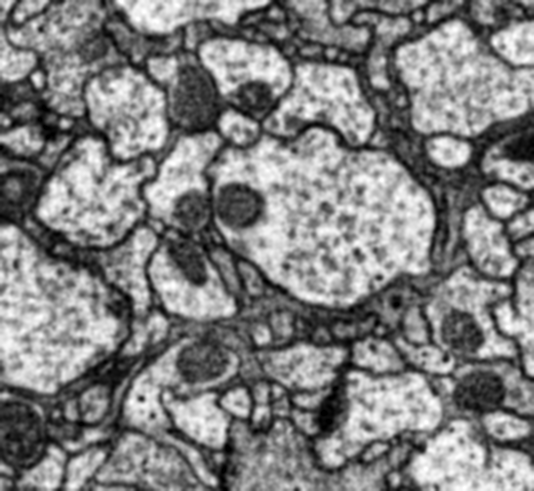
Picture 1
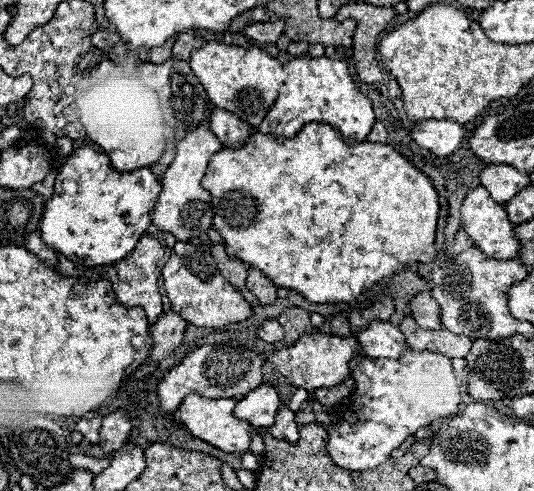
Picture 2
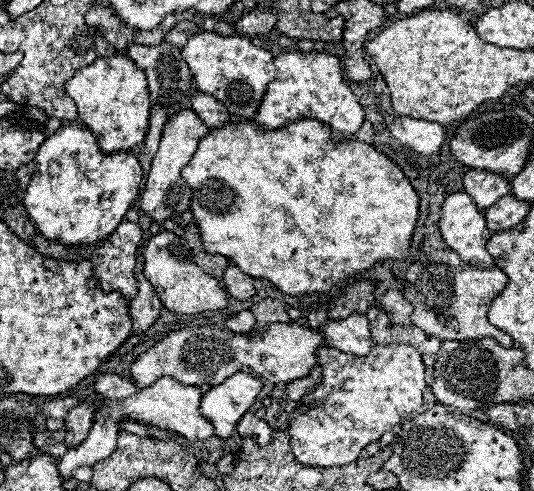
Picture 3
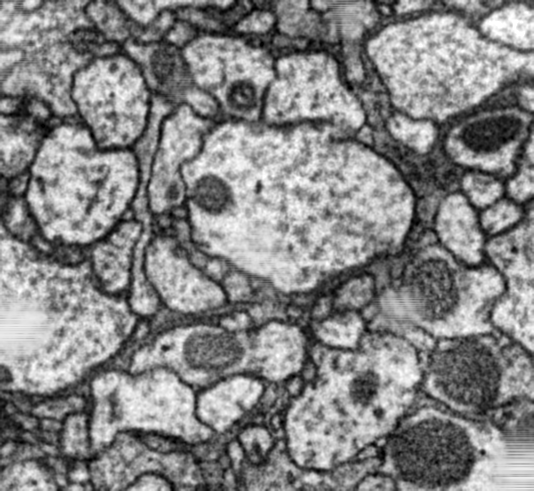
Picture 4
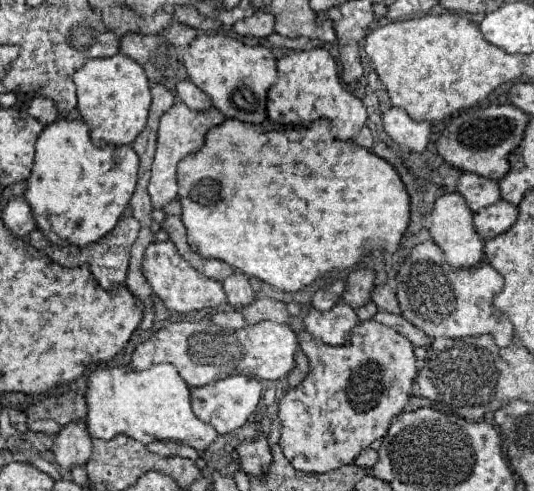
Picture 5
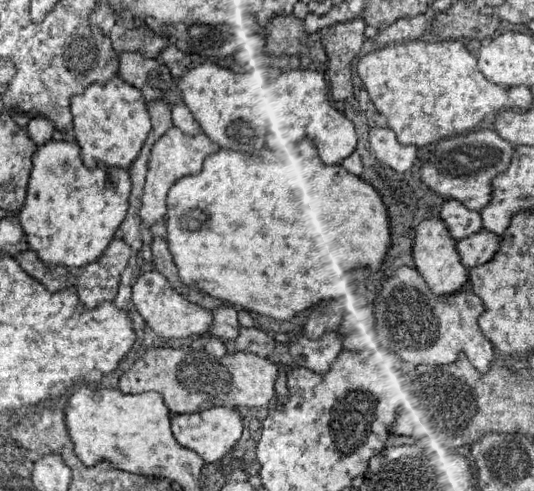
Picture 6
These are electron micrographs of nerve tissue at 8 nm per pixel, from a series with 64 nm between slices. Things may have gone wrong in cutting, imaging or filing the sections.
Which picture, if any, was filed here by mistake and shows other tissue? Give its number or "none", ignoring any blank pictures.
none

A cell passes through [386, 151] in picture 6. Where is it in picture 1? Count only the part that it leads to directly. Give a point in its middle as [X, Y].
[448, 152]

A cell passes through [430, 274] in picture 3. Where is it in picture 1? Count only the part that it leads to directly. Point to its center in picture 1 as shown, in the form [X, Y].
[460, 310]

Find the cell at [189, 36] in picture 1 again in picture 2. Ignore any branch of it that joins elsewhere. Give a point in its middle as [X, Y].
[185, 43]

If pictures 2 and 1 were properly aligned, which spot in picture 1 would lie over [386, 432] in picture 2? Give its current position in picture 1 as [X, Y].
[360, 440]

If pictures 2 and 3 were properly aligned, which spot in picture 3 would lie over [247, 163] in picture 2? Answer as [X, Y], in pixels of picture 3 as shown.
[233, 153]

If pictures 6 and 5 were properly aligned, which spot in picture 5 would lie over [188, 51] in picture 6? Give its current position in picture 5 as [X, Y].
[189, 23]

